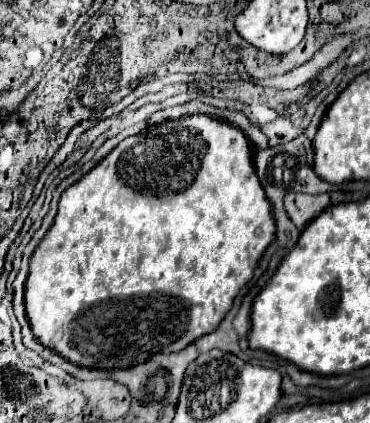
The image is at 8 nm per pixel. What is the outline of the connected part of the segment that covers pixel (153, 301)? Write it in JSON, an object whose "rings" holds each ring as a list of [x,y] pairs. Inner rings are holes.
{"rings":[[[186,116],[180,120],[162,122],[146,132],[122,140],[100,164],[96,164],[86,176],[82,176],[62,194],[56,220],[30,258],[30,272],[24,284],[24,308],[28,322],[40,344],[82,368],[130,368],[148,362],[160,352],[180,352],[196,338],[218,328],[238,290],[252,278],[260,256],[274,240],[274,232],[276,226],[272,220],[272,208],[264,196],[264,190],[260,188],[252,164],[250,144],[240,128],[222,120],[212,120],[210,116]]]}

